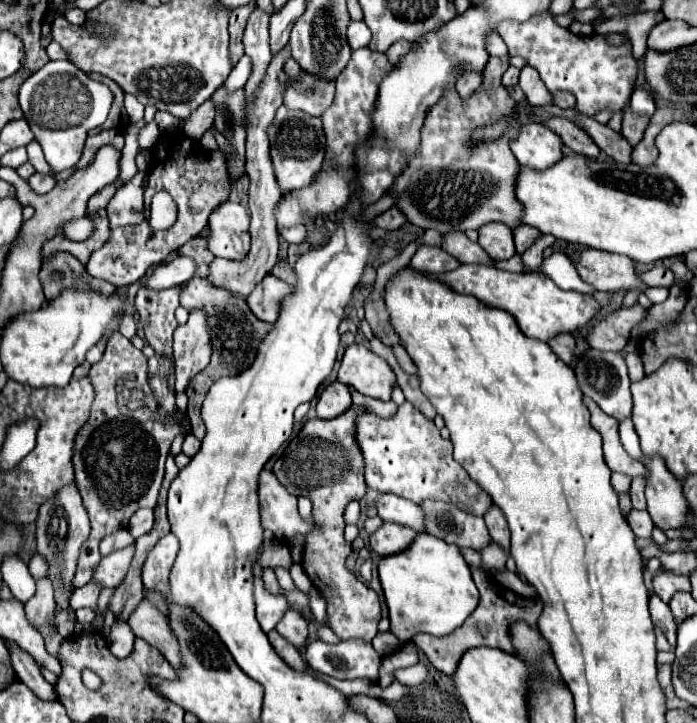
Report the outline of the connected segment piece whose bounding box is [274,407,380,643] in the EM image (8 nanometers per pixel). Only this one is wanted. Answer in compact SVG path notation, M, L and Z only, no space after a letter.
M350 407L348 413L330 421L306 421L294 445L288 447L292 455L278 457L274 463L274 473L290 493L296 497L304 495L312 501L314 521L320 525L320 529L310 533L306 539L302 567L314 587L326 595L328 627L342 639L362 637L370 643L378 633L380 601L378 595L346 567L346 559L352 553L352 543L344 539L344 507L352 499L362 499L366 493L362 475L364 461L354 439L354 419L360 413L362 411L356 407Z

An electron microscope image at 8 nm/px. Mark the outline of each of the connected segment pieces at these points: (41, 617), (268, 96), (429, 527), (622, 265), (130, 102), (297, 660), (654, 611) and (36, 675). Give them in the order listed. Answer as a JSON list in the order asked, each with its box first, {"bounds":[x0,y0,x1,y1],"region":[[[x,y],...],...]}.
[{"bounds":[26,577,56,629],"region":[[[42,577],[36,581],[34,597],[26,601],[26,617],[38,629],[54,609],[56,609],[56,601],[54,601],[52,581],[48,581],[48,577]]]},{"bounds":[208,47,290,297],"region":[[[284,47],[278,55],[274,55],[272,65],[268,67],[268,73],[256,93],[256,103],[250,109],[250,123],[248,123],[248,137],[246,137],[246,173],[250,177],[250,235],[252,235],[252,247],[248,255],[240,261],[228,261],[228,259],[214,259],[212,267],[208,267],[208,281],[216,287],[228,289],[236,297],[248,297],[256,283],[270,273],[270,269],[276,265],[278,255],[278,229],[276,229],[276,205],[282,199],[282,189],[276,181],[274,165],[270,159],[270,141],[268,141],[268,125],[272,125],[276,109],[282,105],[282,87],[288,83],[288,77],[284,75],[284,61],[290,57],[290,47]]]},{"bounds":[422,501,490,551],"region":[[[422,501],[424,509],[424,529],[428,535],[444,539],[456,547],[470,547],[480,551],[488,545],[490,535],[486,523],[480,515],[468,513],[452,503],[444,501]]]},{"bounds":[574,249,646,291],"region":[[[584,249],[578,253],[574,267],[580,279],[592,285],[596,291],[618,291],[632,287],[646,289],[646,285],[634,273],[634,261],[624,255]]]},{"bounds":[124,93,144,123],"region":[[[124,93],[124,105],[126,105],[126,113],[132,123],[144,117],[144,105],[140,101],[136,101],[136,97],[132,93]]]},{"bounds":[268,631,310,671],"region":[[[270,631],[268,633],[268,639],[272,643],[272,647],[276,649],[276,653],[292,667],[292,669],[302,669],[302,671],[310,671],[304,661],[302,661],[302,655],[298,653],[298,649],[290,643],[290,641],[284,641],[284,637],[280,637],[278,631]]]},{"bounds":[650,593,676,647],"region":[[[654,593],[650,595],[650,617],[652,617],[654,625],[666,635],[668,643],[674,647],[676,645],[676,623],[674,623],[674,617],[670,613],[670,607],[660,597],[656,597]]]},{"bounds":[10,647,56,701],"region":[[[14,647],[10,651],[12,651],[12,667],[14,667],[18,679],[24,685],[28,685],[36,693],[38,699],[42,699],[42,701],[56,701],[54,687],[50,683],[46,683],[46,679],[42,677],[40,669],[34,663],[34,659],[26,651],[22,651],[18,647]]]}]

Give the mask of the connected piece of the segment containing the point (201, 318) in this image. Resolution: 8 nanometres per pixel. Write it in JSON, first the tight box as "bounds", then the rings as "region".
{"bounds":[174,309,212,391],"region":[[[192,309],[184,325],[174,331],[174,363],[176,363],[176,391],[184,391],[188,381],[200,373],[212,357],[208,313],[204,309]]]}

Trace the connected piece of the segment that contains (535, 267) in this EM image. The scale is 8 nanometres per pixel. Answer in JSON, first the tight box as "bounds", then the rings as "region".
{"bounds":[522,235,556,273],"region":[[[542,235],[528,251],[522,253],[522,265],[526,269],[526,273],[540,273],[540,265],[544,261],[542,257],[542,251],[552,245],[556,239],[554,237],[548,237],[548,235]]]}

